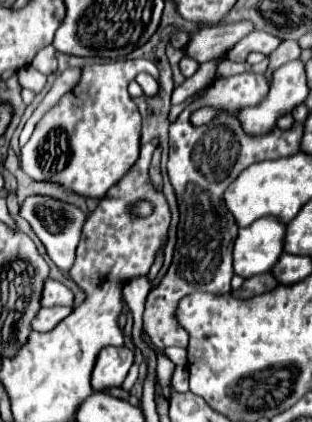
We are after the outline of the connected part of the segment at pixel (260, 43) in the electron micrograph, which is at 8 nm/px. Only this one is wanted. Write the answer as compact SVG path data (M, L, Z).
M252 32L248 34L248 38L242 38L232 50L226 52L226 60L230 62L246 62L246 56L250 52L262 52L262 54L270 54L274 52L278 46L282 44L282 40L278 36L272 36L268 32Z

